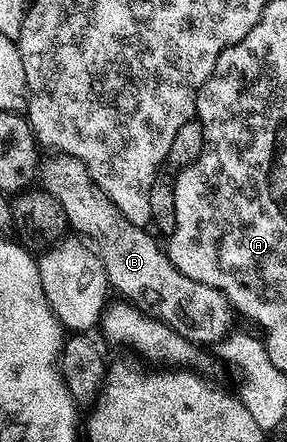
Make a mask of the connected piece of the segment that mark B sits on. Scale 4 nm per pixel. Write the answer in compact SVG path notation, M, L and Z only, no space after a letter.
M49 154L46 160L44 157L39 164L39 184L40 187L47 190L47 194L51 194L51 198L55 198L55 202L59 202L59 206L63 206L68 227L72 231L74 228L77 231L74 233L84 237L95 249L109 279L110 289L114 293L119 292L123 295L120 297L123 297L128 303L136 304L139 311L146 312L148 316L154 316L159 322L163 322L168 328L173 328L183 338L187 338L195 345L216 346L230 335L231 329L234 327L232 324L235 312L229 299L219 290L215 290L203 282L195 282L195 278L187 278L187 274L180 272L169 260L166 249L162 245L160 248L148 236L148 231L145 228L135 226L135 222L127 222L127 218L123 218L123 214L117 209L115 202L111 202L111 198L107 198L107 194L103 194L103 190L99 190L99 186L91 178L87 166L83 166L83 162L79 162L79 158L60 154Z

